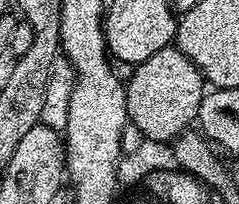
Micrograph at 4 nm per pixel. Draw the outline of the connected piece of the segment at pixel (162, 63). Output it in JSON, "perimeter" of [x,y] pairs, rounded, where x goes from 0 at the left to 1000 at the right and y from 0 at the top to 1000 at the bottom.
{"perimeter":[[[732,225],[632,265],[615,304],[569,319],[523,412],[523,559],[536,603],[623,686],[715,696],[820,593],[824,544],[866,446],[866,397],[841,353]]]}

